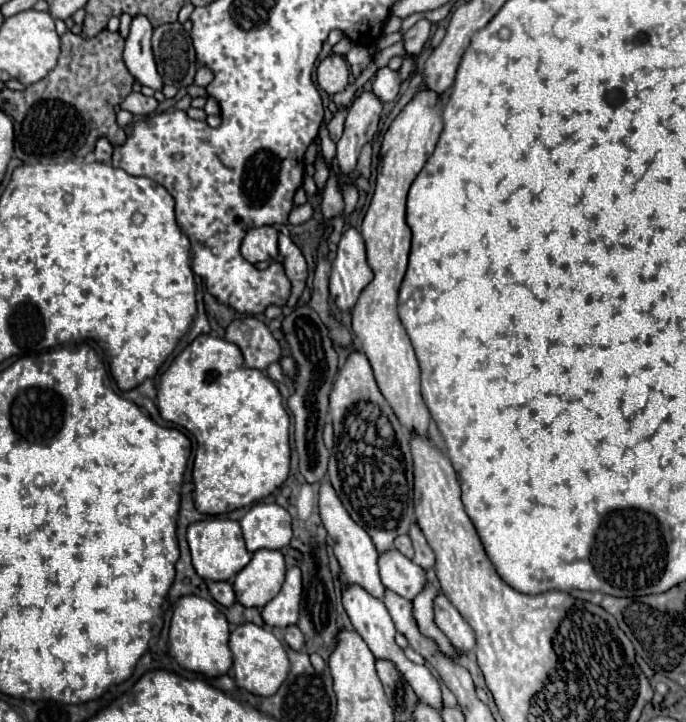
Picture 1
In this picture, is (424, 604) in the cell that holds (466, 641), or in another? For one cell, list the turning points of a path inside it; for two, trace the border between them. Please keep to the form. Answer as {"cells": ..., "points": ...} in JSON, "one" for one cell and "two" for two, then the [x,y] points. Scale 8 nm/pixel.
{"cells":"two","points":[[440,592],[439,596],[434,600],[435,623],[448,637],[450,644],[454,646],[457,653]]}

